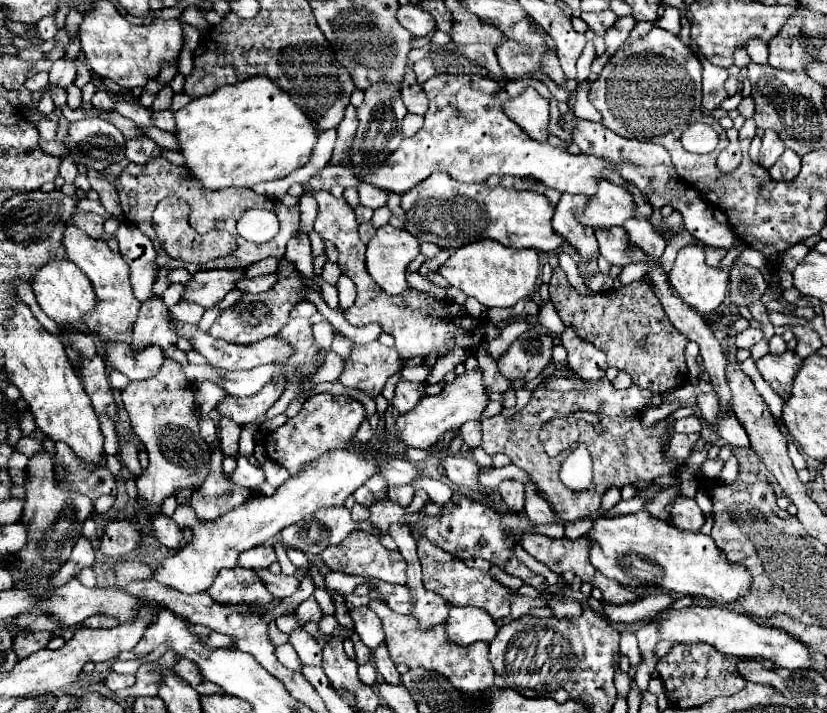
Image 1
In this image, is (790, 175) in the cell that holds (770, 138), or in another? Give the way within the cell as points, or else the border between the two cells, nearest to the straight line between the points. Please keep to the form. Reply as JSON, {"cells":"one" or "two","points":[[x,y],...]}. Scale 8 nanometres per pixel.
{"cells":"two","points":[[768,170],[770,170],[776,164],[776,161],[780,159],[782,153],[784,153],[785,151],[785,148]]}

